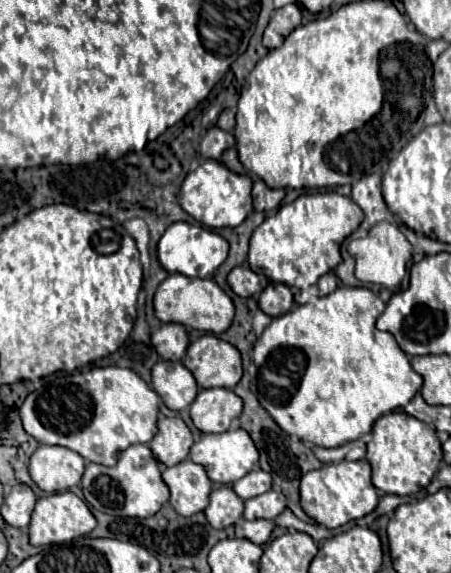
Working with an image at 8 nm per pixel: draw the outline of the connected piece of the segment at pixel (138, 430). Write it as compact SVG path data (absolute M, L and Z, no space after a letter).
M94 367L78 373L54 375L52 381L46 381L44 387L32 391L24 405L20 407L20 417L26 433L30 433L38 443L62 445L80 453L86 461L100 465L116 465L118 455L134 443L148 443L156 435L160 397L142 381L132 369L122 367Z

